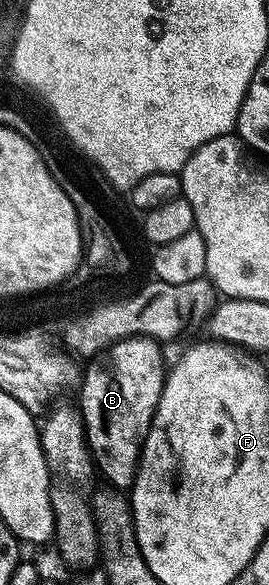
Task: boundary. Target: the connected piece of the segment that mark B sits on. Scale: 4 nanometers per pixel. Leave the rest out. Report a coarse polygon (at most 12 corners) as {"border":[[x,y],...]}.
{"border":[[152,338],[92,359],[81,419],[96,469],[128,491],[165,387]]}

